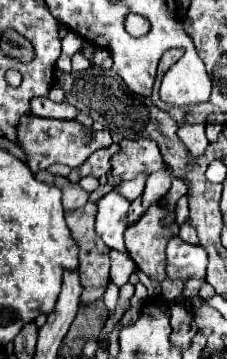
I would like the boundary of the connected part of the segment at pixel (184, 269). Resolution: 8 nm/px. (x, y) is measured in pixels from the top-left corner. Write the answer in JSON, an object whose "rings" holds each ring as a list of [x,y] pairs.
{"rings":[[[173,236],[167,244],[167,278],[169,280],[205,280],[207,252],[201,246],[183,242]]]}

